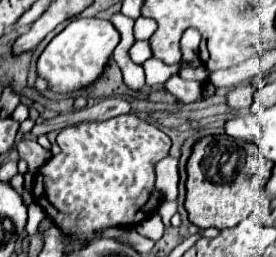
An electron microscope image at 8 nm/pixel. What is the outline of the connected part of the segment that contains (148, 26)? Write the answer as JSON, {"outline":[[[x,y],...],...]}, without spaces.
{"outline":[[[139,16],[135,20],[135,40],[149,40],[155,30],[157,30],[155,20],[149,20],[149,18],[143,18],[143,16]]]}

